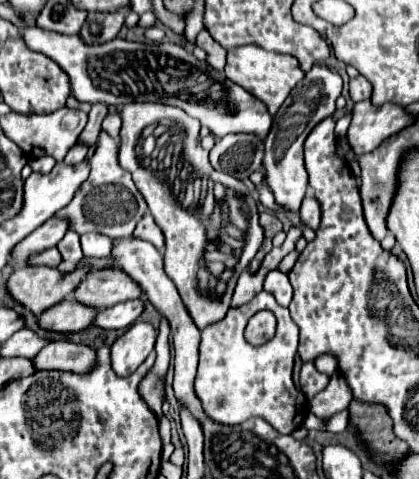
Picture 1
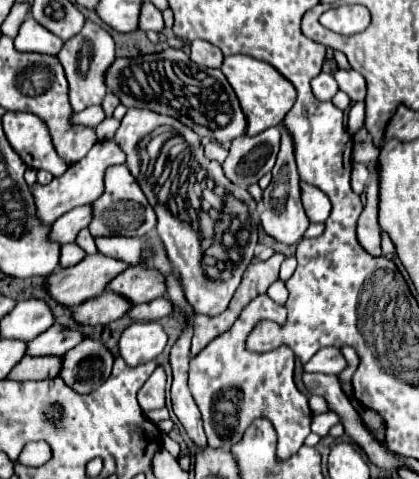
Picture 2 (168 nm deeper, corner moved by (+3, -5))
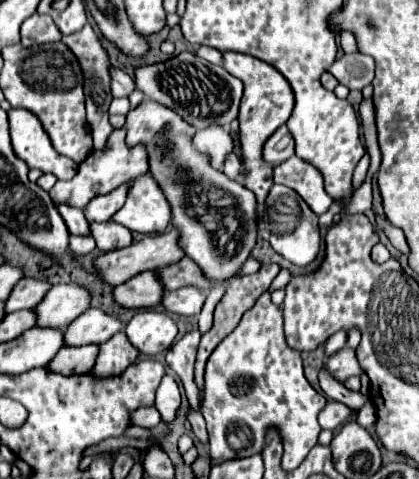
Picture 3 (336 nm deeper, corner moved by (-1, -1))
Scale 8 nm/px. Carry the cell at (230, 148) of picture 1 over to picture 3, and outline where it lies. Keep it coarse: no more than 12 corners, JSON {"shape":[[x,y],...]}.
{"shape":[[278,127],[262,149],[266,163],[278,165],[294,155],[294,139]]}

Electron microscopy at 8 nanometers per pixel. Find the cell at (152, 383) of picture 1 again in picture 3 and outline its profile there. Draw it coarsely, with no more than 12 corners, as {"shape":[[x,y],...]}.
{"shape":[[170,375],[156,389],[156,409],[166,425],[176,419],[180,389]]}

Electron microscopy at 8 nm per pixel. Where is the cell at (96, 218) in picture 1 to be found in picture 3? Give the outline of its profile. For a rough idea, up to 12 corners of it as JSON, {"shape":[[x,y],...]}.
{"shape":[[146,173],[130,181],[112,221],[136,233],[162,233],[170,205]]}

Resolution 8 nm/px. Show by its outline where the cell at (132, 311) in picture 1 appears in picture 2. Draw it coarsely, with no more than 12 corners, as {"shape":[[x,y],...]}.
{"shape":[[168,297],[136,305],[128,311],[134,321],[158,321],[174,313]]}

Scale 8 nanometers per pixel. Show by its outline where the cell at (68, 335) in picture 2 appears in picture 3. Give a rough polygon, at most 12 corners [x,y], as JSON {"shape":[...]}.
{"shape":[[88,309],[64,331],[66,347],[100,345],[124,325]]}

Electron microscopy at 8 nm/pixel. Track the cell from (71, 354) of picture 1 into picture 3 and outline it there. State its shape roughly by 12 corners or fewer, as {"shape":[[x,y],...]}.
{"shape":[[124,331],[100,343],[94,379],[120,375],[140,355]]}

